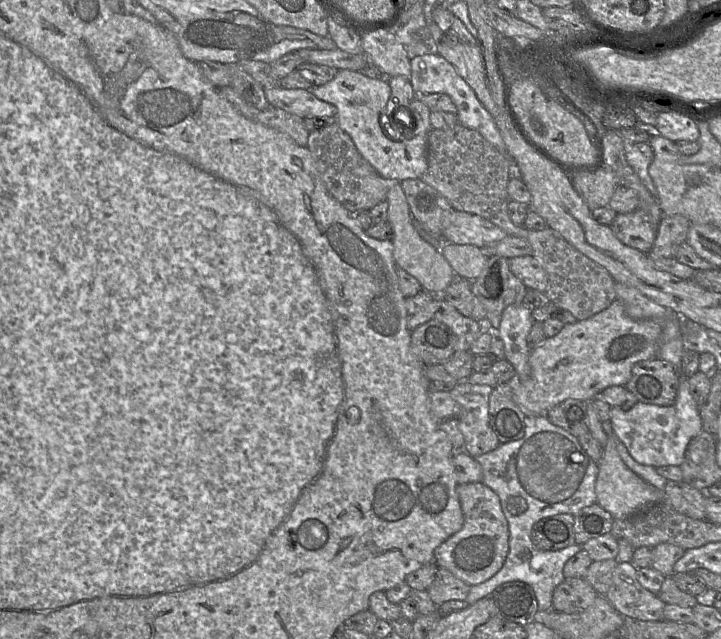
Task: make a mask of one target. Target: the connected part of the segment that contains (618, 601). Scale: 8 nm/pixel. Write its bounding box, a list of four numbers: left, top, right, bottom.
[604,562,664,621]

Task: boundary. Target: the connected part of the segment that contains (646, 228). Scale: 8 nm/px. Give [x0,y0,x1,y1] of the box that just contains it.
[610,209,658,254]

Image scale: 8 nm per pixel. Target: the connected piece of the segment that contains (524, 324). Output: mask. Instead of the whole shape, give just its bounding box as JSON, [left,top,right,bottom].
[495,304,534,380]

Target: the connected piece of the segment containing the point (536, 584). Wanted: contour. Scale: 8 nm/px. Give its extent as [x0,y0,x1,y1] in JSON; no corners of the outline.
[465,416,599,610]

